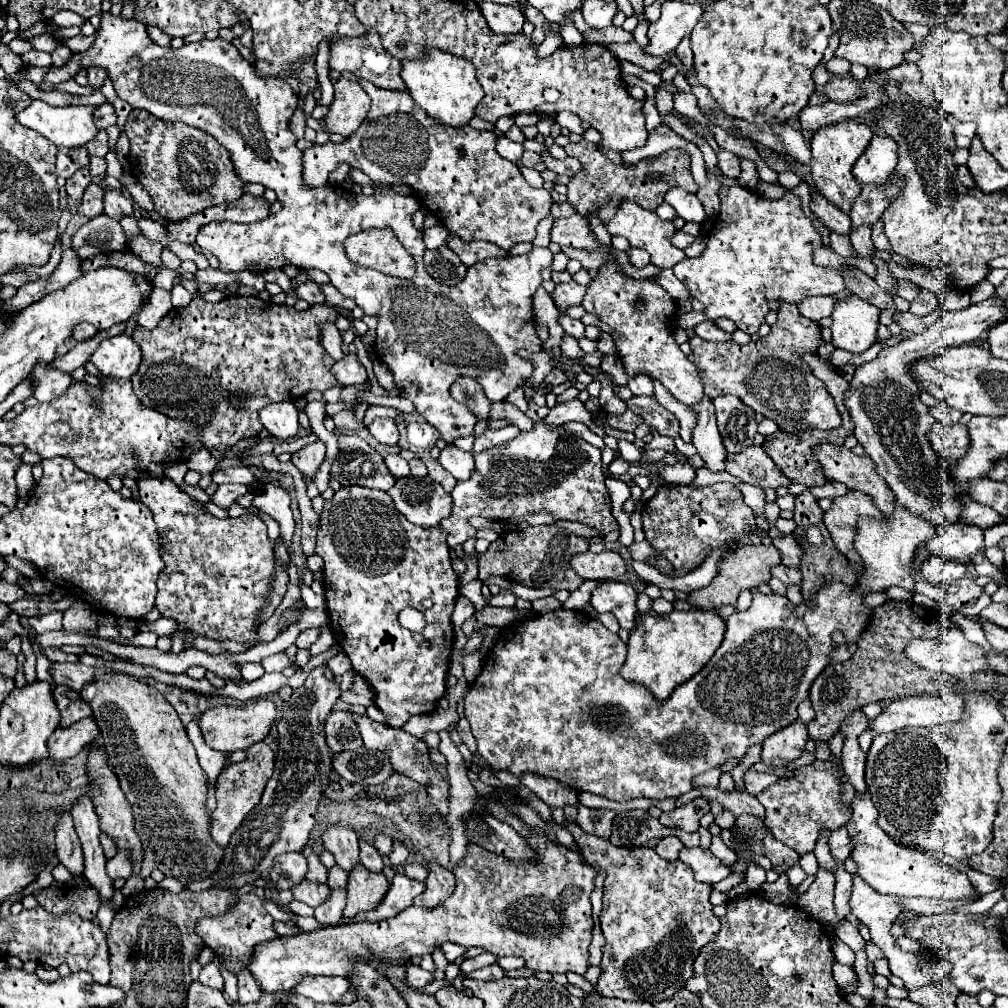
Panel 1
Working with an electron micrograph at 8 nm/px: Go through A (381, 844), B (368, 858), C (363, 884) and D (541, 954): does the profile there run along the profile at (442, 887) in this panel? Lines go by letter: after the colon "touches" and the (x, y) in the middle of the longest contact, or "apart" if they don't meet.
A: apart
B: apart
C: apart
D: touches (444, 899)

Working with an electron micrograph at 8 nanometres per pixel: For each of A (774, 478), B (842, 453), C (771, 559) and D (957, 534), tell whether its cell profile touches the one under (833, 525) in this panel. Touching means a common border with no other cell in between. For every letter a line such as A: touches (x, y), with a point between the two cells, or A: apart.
A: apart
B: touches (871, 499)
C: apart
D: apart

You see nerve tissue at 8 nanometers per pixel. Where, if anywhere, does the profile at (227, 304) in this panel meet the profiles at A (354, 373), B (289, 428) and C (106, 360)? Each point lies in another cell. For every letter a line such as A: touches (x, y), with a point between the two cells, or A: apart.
A: touches (334, 375)
B: touches (270, 403)
C: touches (140, 352)

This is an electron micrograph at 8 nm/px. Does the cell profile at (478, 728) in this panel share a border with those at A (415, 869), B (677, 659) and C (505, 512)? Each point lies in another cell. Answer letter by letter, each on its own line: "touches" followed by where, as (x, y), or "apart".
A: apart
B: touches (676, 687)
C: apart

